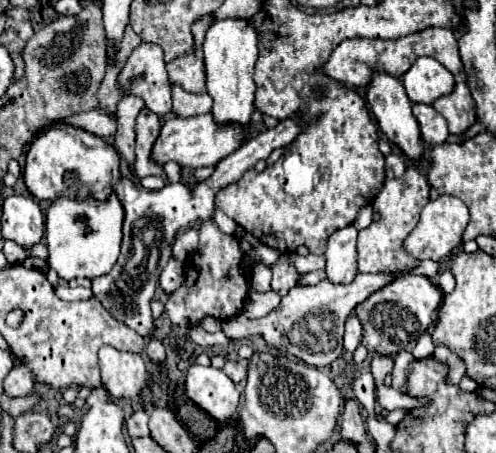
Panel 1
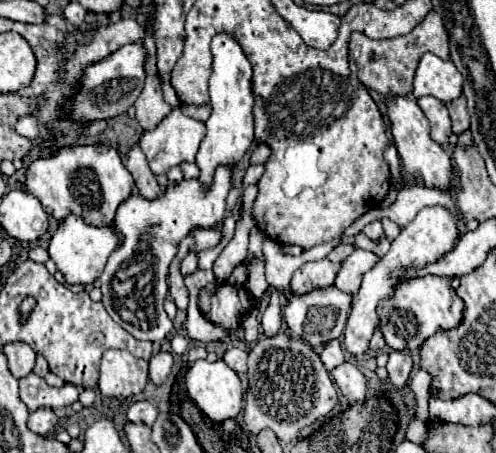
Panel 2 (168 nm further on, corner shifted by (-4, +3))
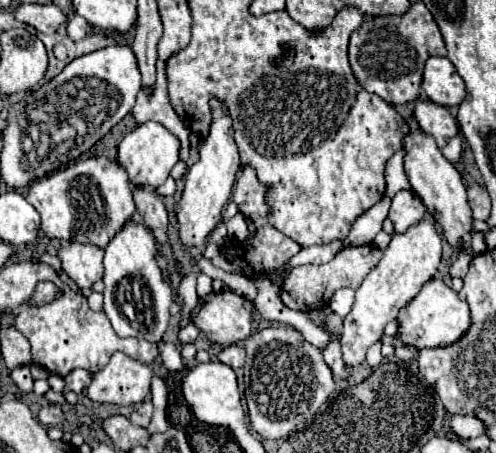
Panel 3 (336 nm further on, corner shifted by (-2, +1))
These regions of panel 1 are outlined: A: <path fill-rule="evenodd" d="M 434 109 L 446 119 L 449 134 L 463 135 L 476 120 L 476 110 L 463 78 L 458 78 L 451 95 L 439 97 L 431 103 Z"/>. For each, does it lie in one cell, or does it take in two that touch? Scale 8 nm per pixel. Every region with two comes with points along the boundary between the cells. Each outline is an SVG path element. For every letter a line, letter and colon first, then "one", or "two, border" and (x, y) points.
A: one

